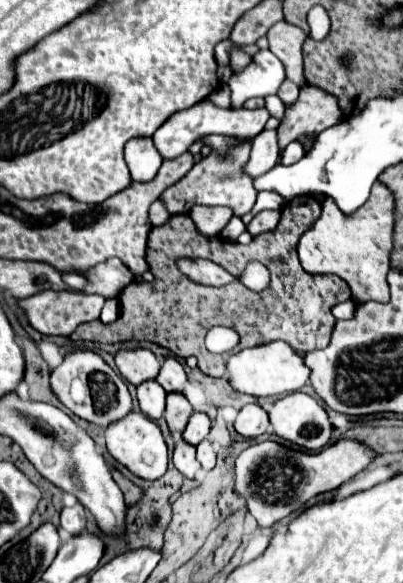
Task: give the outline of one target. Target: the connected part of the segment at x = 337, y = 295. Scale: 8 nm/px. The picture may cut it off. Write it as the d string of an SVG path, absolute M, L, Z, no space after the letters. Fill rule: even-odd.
M299 195L299 197L295 197L295 199L291 199L291 201L287 201L283 205L281 221L275 227L275 231L257 235L249 245L239 245L239 243L223 241L221 237L213 237L213 239L199 237L199 233L195 229L195 223L191 221L189 215L173 215L165 225L153 227L151 233L149 233L147 265L149 265L149 271L155 277L153 283L133 281L119 295L121 311L119 311L117 321L113 321L109 325L105 325L101 321L83 323L71 333L69 339L71 341L97 341L97 343L103 343L103 345L121 343L121 341L129 341L129 339L151 341L151 343L157 343L157 345L169 349L175 357L181 357L181 359L187 359L191 355L197 357L199 369L205 375L209 375L209 377L225 377L225 361L227 361L229 355L239 353L241 349L259 347L259 345L265 345L265 343L271 343L271 341L285 341L297 353L309 353L313 349L325 349L329 345L331 331L333 331L333 325L335 325L335 317L331 315L331 307L341 303L341 301L349 301L351 299L351 291L349 291L349 285L343 279L339 279L337 275L309 275L301 267L301 263L297 259L297 249L295 249L297 241L317 219L319 219L319 201L315 197L311 197L311 195ZM185 257L209 259L209 261L225 267L231 275L241 275L245 265L255 259L255 261L261 261L269 269L271 283L261 293L255 293L255 291L247 289L239 281L235 281L231 285L223 285L223 287L207 287L207 285L191 281L187 275L183 275L177 269L177 265L175 265L177 259L185 259ZM215 325L231 327L231 329L235 329L239 333L239 345L235 349L231 349L229 353L215 355L215 353L209 353L205 349L205 335Z

